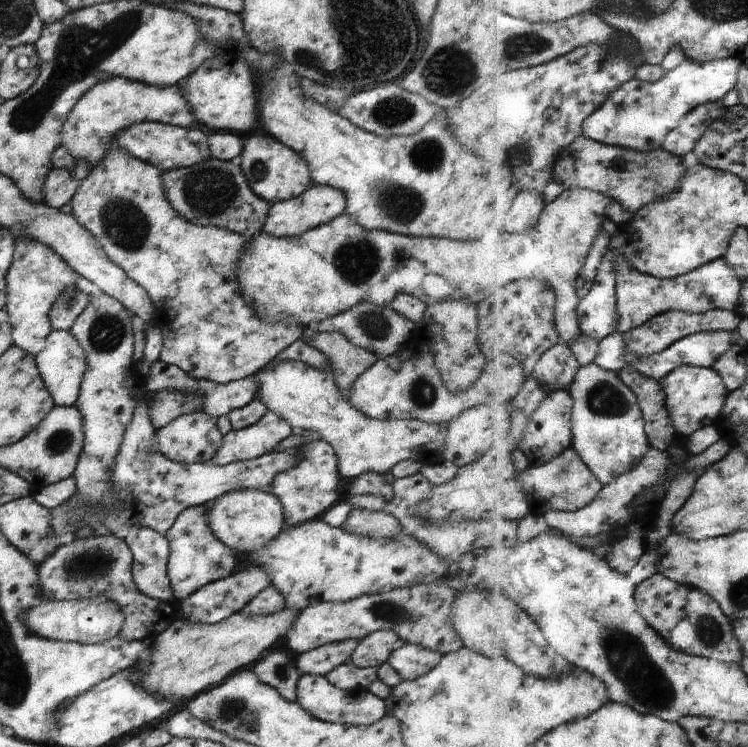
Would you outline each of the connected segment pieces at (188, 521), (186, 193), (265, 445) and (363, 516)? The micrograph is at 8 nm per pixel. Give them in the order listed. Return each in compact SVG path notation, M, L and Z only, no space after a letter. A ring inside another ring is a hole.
M209 501L206 502L206 504L186 508L186 510L183 510L178 515L174 524L172 524L165 534L170 548L167 573L171 584L170 588L172 589L172 596L174 596L176 601L181 601L192 596L197 590L200 590L200 588L211 582L232 576L236 568L237 562L235 560L235 552L222 541L218 540L218 538L212 534L210 526L208 526L208 516L206 516L206 512L208 512L208 507L211 504L214 504L214 502Z
M210 159L194 166L162 171L160 178L168 202L184 220L198 226L218 226L232 230L244 238L262 232L271 202L254 194L238 161Z
M268 411L256 424L239 431L230 431L222 438L222 446L217 454L204 464L216 466L258 458L276 451L276 446L284 442L296 431L275 412Z
M352 508L350 516L339 528L368 538L396 538L403 533L403 528L394 516L376 510Z

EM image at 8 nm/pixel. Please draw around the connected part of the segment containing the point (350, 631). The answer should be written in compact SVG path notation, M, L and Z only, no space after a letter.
M438 584L411 585L381 593L362 595L348 602L317 602L296 614L292 628L286 632L290 654L297 656L319 646L352 638L363 639L378 630L392 630L402 643L438 650L440 654L463 647L460 635L452 626L452 604L456 591Z

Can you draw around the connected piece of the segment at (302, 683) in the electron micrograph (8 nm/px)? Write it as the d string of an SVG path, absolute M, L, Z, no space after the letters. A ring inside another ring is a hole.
M302 675L296 684L297 703L310 716L329 723L347 724L348 726L370 726L386 715L384 699L372 694L369 690L348 692L332 686L324 676Z

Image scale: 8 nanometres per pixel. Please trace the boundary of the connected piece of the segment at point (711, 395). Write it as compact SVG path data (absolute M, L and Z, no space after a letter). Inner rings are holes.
M678 366L661 382L668 394L668 410L672 414L672 422L676 426L678 435L686 435L688 438L707 426L717 424L724 414L724 406L731 393L722 374L708 367Z

